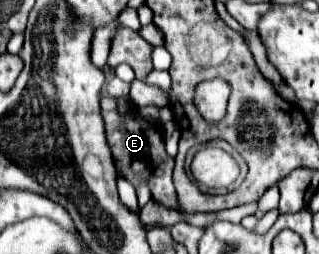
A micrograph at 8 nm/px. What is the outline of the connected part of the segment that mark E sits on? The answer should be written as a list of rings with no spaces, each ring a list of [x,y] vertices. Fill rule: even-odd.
[[[101,95],[101,115],[105,121],[105,135],[107,143],[113,153],[113,161],[117,167],[119,177],[127,179],[133,187],[139,187],[141,183],[147,183],[151,189],[151,197],[165,205],[167,209],[177,209],[179,211],[179,201],[177,193],[171,181],[171,171],[173,171],[173,157],[165,153],[165,141],[161,135],[161,129],[155,121],[147,119],[141,115],[139,109],[127,109],[119,111],[119,103],[115,97]]]

